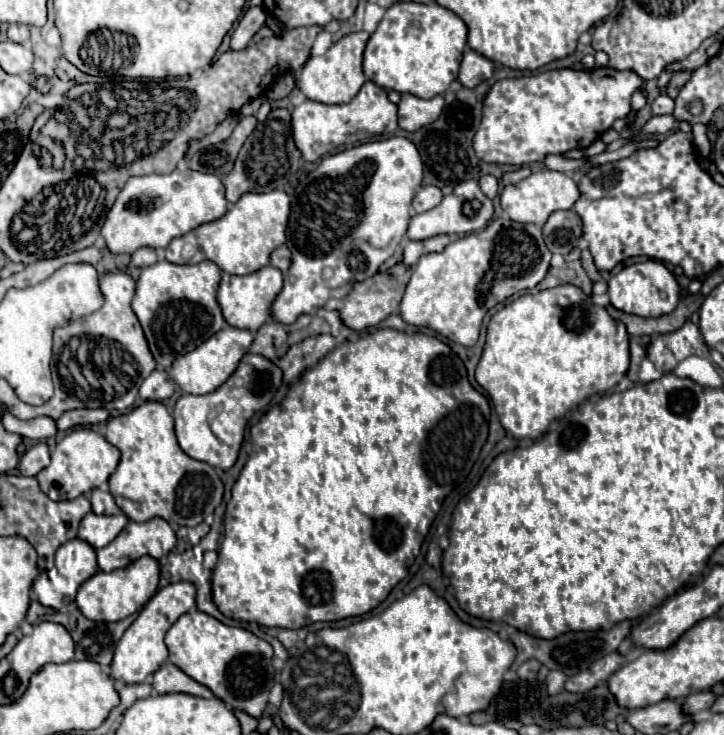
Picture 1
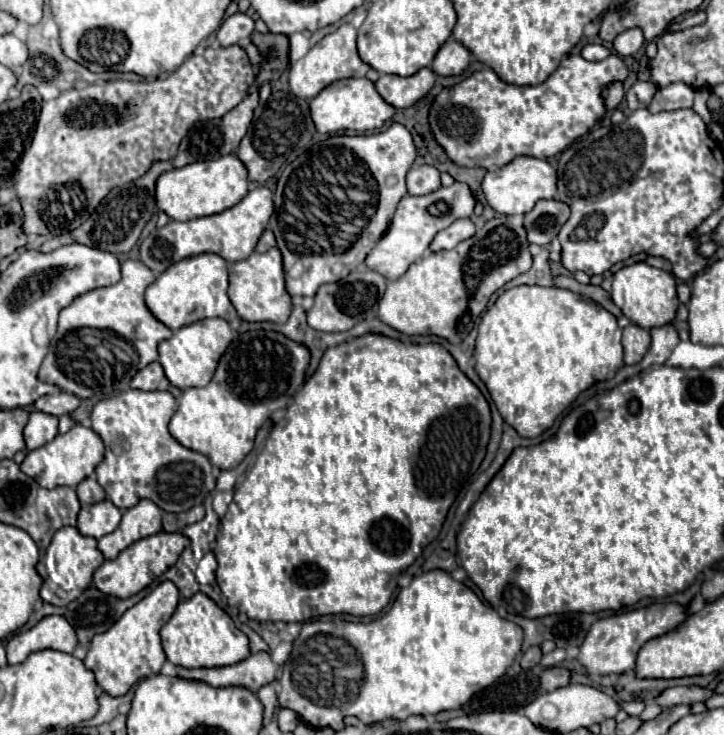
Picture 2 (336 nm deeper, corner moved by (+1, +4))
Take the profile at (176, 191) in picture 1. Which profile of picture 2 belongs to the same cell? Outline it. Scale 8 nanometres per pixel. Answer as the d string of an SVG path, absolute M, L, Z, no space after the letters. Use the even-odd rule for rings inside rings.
M225 155L215 161L191 163L181 169L171 169L157 179L155 185L155 205L169 219L189 221L195 217L217 215L235 203L239 203L249 193L249 181L243 163L235 155Z

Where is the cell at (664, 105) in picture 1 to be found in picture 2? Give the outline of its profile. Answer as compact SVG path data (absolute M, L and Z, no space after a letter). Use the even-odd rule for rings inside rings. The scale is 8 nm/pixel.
M637 81L625 95L629 109L637 111L637 109L647 109L653 101L653 95L657 93L657 87L651 81Z

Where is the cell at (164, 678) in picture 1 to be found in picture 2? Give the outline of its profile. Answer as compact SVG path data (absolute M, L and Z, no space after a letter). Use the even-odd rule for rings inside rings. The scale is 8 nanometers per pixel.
M257 653L249 655L249 659L243 659L241 663L229 665L229 667L213 667L213 669L183 669L175 667L177 677L191 679L191 681L203 681L211 687L245 687L249 691L257 691L259 687L271 683L277 677L279 667L273 667L273 661L269 653Z

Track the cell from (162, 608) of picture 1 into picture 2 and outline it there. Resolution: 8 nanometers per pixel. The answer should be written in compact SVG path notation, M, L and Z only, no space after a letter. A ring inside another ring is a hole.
M163 581L145 599L125 611L125 615L109 631L93 637L83 663L95 673L99 687L103 687L109 695L119 697L125 695L141 677L145 679L161 671L165 663L165 651L161 647L159 629L169 621L177 605L179 589L171 581Z

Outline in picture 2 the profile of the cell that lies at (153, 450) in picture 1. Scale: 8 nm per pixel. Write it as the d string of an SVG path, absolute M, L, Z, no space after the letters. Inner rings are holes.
M137 389L103 399L93 407L93 431L105 443L105 459L97 467L97 481L119 509L129 509L141 499L149 499L167 513L183 513L201 505L215 489L209 459L171 437L167 427L175 411L177 401L169 391Z

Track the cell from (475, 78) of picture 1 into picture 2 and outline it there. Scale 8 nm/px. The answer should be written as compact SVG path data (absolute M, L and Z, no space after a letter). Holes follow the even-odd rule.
M453 37L439 49L433 59L433 71L437 75L461 75L471 61L471 53Z

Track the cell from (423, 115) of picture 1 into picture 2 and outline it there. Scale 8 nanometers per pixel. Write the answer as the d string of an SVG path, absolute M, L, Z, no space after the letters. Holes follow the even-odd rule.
M425 67L409 79L401 79L397 75L381 75L375 87L389 105L393 105L395 109L405 109L415 105L433 89L435 77L437 75L429 67Z

